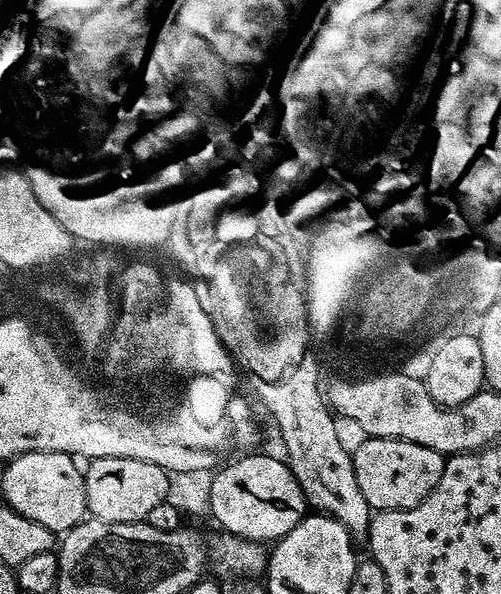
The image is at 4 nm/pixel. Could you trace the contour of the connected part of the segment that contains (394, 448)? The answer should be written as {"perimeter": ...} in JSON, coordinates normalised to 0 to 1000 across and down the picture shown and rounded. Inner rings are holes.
{"perimeter":[[[733,736],[723,742],[727,746],[705,759],[709,793],[721,832],[743,862],[824,857],[840,850],[840,843],[856,837],[872,810],[880,810],[888,778],[880,761],[806,739]]]}

